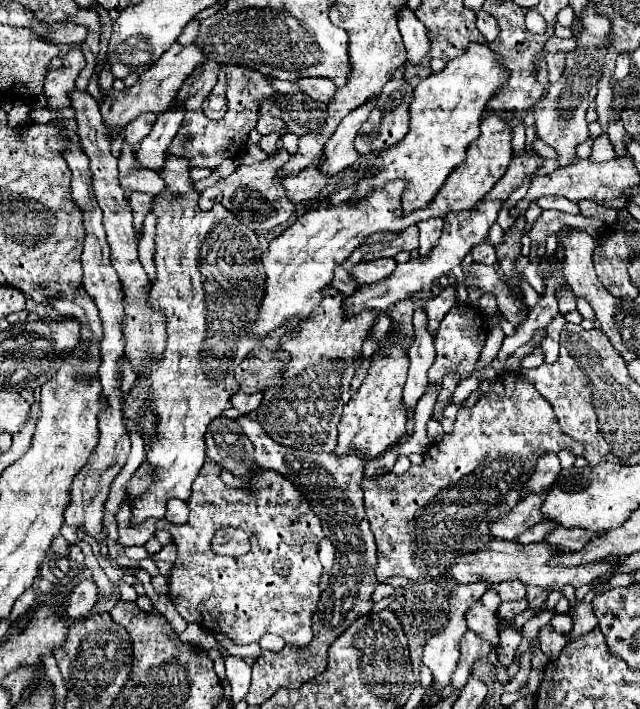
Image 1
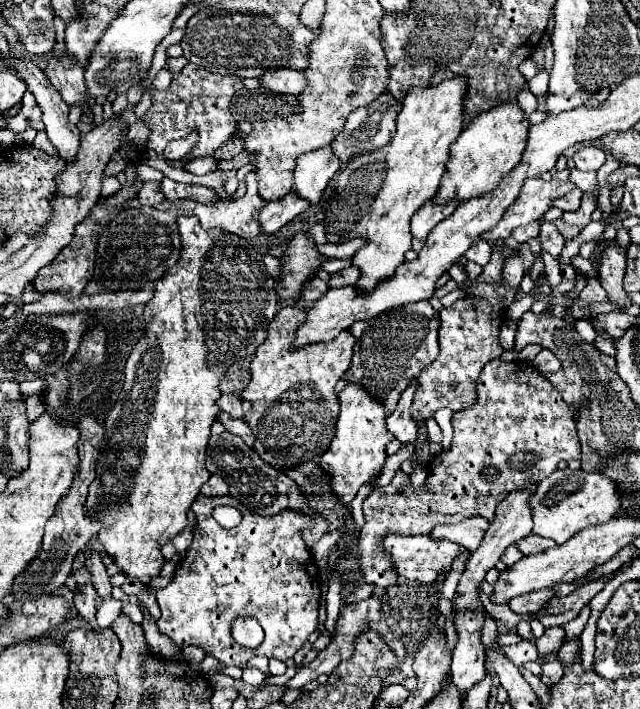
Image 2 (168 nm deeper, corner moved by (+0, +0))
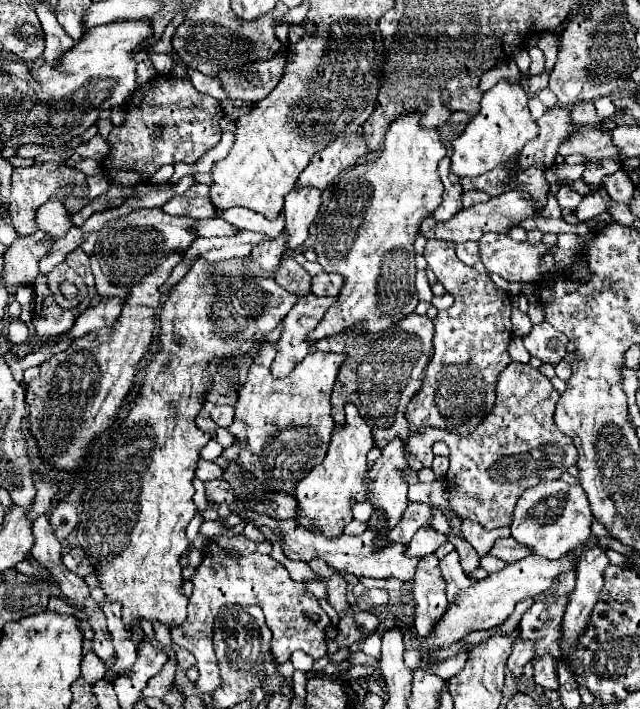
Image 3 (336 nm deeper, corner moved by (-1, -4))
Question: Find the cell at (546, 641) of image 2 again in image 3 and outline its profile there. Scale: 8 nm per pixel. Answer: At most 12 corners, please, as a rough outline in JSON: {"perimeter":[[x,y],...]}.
{"perimeter":[[554,658],[534,660],[534,682],[558,690]]}

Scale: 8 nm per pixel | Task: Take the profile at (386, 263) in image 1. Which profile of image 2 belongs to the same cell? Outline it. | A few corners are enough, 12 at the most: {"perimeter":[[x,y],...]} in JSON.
{"perimeter":[[349,266],[331,274],[329,288],[353,286],[359,270]]}

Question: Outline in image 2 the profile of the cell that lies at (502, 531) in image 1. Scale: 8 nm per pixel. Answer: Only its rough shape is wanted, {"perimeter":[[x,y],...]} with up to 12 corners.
{"perimeter":[[465,518],[459,524],[439,524],[435,540],[451,540],[473,552],[489,520]]}

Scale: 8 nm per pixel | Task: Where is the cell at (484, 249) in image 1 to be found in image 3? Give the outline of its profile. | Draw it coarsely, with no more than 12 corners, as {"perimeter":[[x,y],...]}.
{"perimeter":[[478,242],[456,246],[456,254],[468,266],[480,262]]}

